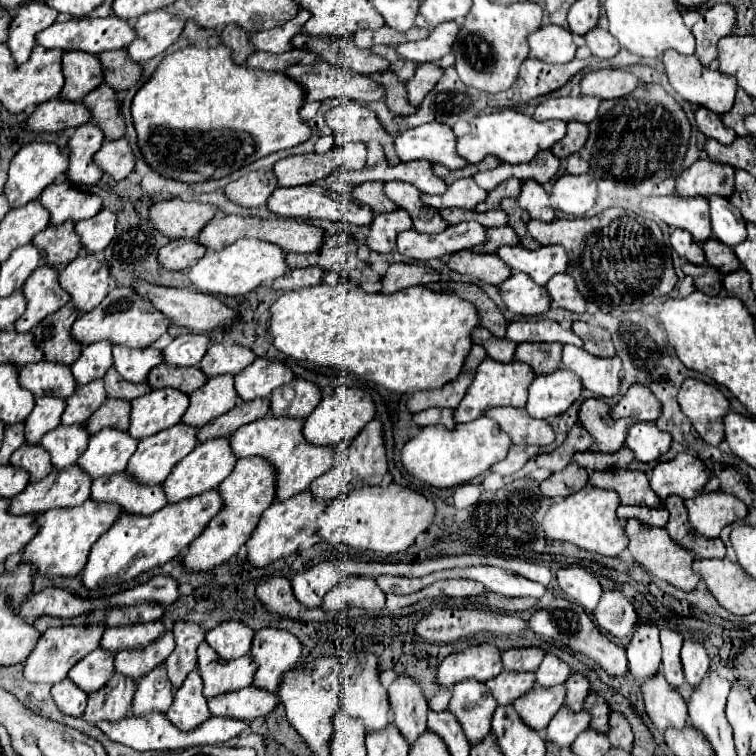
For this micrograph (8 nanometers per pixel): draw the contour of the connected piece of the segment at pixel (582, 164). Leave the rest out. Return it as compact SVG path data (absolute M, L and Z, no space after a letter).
M571 154L571 156L567 156L567 158L563 160L563 166L565 166L565 170L567 170L569 174L585 174L585 172L589 172L589 164L587 164L587 160L581 158L579 154Z

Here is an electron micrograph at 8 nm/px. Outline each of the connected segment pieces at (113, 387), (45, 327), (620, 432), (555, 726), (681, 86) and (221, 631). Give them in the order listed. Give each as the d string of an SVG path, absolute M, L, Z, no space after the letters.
M115 368L107 370L103 384L105 384L107 398L119 398L119 400L127 400L127 402L131 402L139 396L145 396L151 390L151 388L147 388L147 384L127 384L125 380L119 380L119 374L115 372Z
M67 304L33 328L35 344L39 350L43 350L47 362L71 366L79 358L81 346L71 340L71 326L77 316L79 312Z
M587 398L579 408L577 424L583 426L595 440L595 450L599 452L617 452L623 448L627 428L633 420L611 420L609 406L601 398Z
M561 708L547 724L545 740L561 748L571 746L571 742L589 728L589 720L591 716L587 716L587 712L569 712L567 708Z
M667 50L663 54L663 64L665 64L665 74L669 78L669 84L687 102L705 106L705 108L709 108L711 112L717 112L717 114L729 112L729 108L733 106L735 90L737 90L735 78L723 76L717 70L707 70L705 66L699 64L699 60L695 60L693 54L691 56L679 56L675 50Z
M223 622L217 628L209 630L205 640L223 660L235 660L249 654L253 630L241 622Z

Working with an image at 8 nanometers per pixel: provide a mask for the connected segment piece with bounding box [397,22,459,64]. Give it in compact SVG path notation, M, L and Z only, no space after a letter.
M455 22L439 24L425 40L419 42L405 42L397 46L397 54L403 60L411 60L415 64L435 62L451 52L451 44L455 42L455 36L459 32L459 26Z

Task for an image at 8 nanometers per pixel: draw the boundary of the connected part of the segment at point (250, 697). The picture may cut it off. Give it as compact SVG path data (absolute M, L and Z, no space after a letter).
M243 688L239 692L227 692L227 696L217 696L209 700L209 710L213 716L227 716L243 722L251 722L259 716L269 714L277 706L277 696L269 692L259 692L257 688Z

